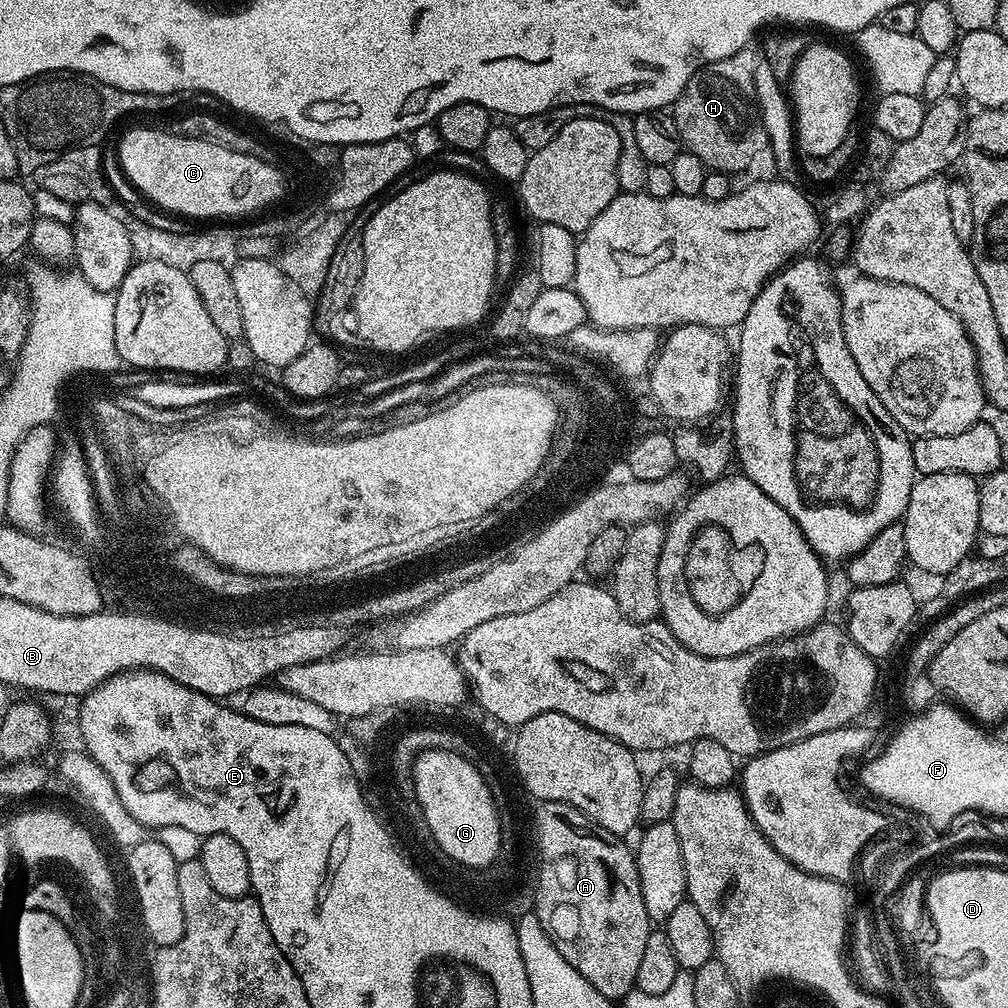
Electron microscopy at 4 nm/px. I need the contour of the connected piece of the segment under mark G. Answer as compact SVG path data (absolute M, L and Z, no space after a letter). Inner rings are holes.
M432 748L415 757L410 768L410 775L414 778L416 800L421 804L426 826L429 827L429 832L433 836L433 842L437 843L454 862L464 864L468 868L484 870L496 864L502 827L500 813L496 807L495 798L488 788L488 781L484 780L482 773L467 755Z

